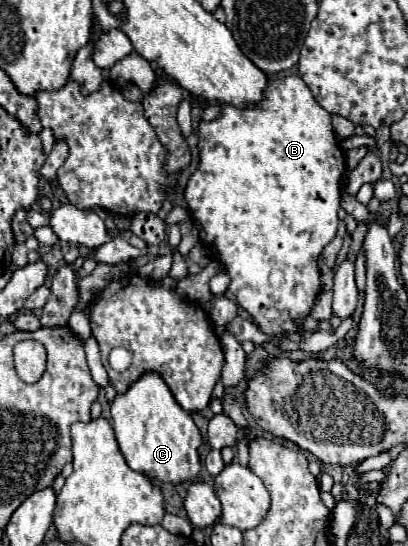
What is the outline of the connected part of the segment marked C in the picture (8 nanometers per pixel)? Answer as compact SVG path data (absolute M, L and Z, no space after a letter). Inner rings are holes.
M147 372L141 380L133 382L131 388L115 396L111 404L113 430L129 468L161 482L181 484L195 482L201 472L199 446L203 444L199 428L195 426L189 412L185 412L169 392L167 384L155 372Z

